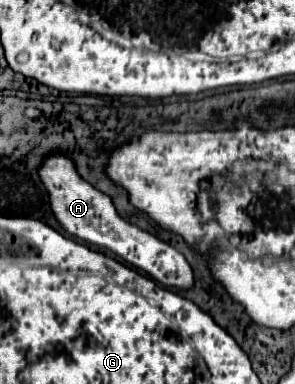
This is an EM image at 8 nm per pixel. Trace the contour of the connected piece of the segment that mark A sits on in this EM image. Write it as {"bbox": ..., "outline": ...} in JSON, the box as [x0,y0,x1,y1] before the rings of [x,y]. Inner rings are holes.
{"bbox":[40,154,194,288],"outline":[[[64,154],[46,156],[46,160],[42,162],[42,168],[40,168],[40,178],[50,194],[50,206],[54,210],[56,220],[62,224],[62,228],[70,236],[76,236],[78,240],[82,240],[90,246],[112,250],[122,260],[144,270],[156,282],[168,286],[168,288],[190,288],[194,284],[192,268],[186,262],[186,258],[178,250],[168,246],[166,242],[158,240],[156,236],[122,220],[118,216],[112,200],[78,176],[74,162],[68,156],[64,156]]]}

